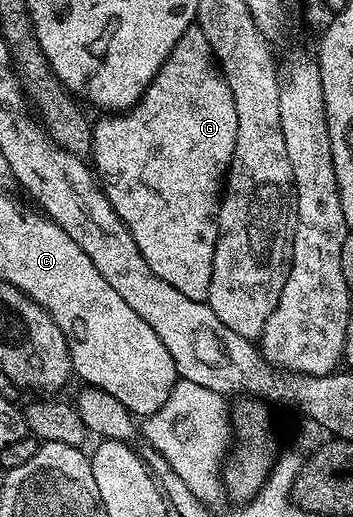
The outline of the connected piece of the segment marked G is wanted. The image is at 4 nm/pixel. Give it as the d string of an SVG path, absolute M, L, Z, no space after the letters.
M192 25L180 40L176 40L176 48L168 56L168 60L160 68L160 72L152 80L152 84L142 93L142 98L125 112L114 112L109 116L102 116L99 122L95 121L92 126L92 170L96 175L101 187L106 192L106 199L112 204L116 216L128 228L132 240L136 240L136 248L140 248L140 256L167 284L172 284L176 292L184 292L188 300L197 302L206 301L208 288L212 284L212 264L214 263L214 249L218 239L218 204L224 193L226 174L230 170L232 152L236 148L236 100L232 100L232 88L228 88L228 80L218 68L214 60L214 50L208 44L208 36L198 25Z

